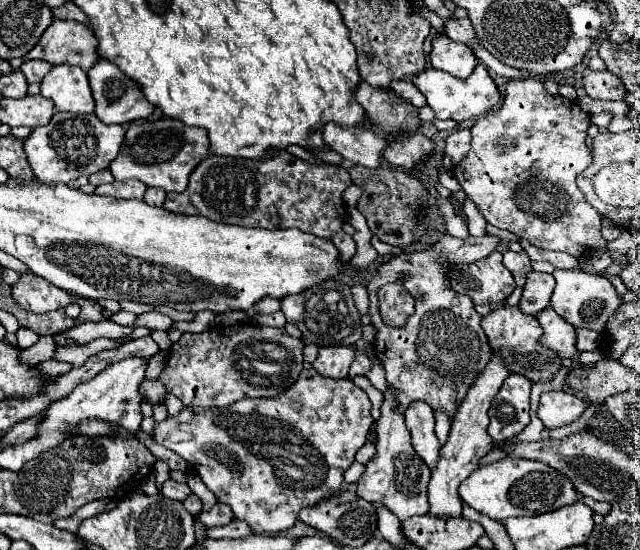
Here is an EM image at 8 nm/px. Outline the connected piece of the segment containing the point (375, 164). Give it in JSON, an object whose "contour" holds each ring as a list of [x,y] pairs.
{"contour":[[[336,124],[324,126],[324,142],[338,154],[342,154],[346,160],[352,160],[354,164],[366,166],[366,168],[380,168],[382,158],[380,150],[388,146],[388,142],[380,136],[376,136],[372,130],[366,128],[342,128]]]}

